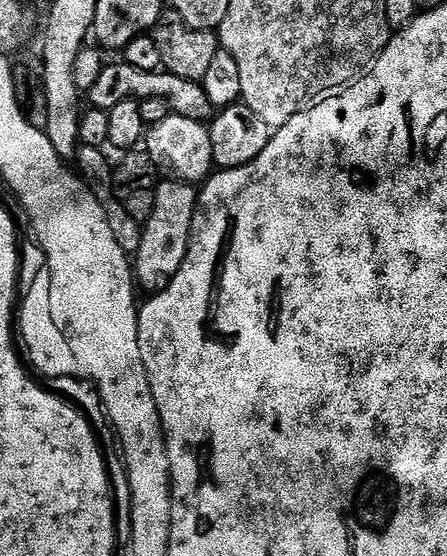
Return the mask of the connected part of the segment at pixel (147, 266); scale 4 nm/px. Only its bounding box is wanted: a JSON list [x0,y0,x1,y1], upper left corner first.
[133,180,200,295]

